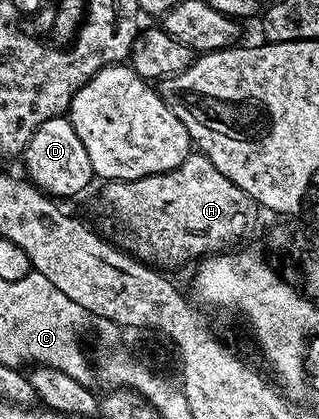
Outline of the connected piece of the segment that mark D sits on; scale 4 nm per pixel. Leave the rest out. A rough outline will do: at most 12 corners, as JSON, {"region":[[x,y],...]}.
{"region":[[65,115],[25,145],[28,180],[54,199],[95,181],[87,147]]}

